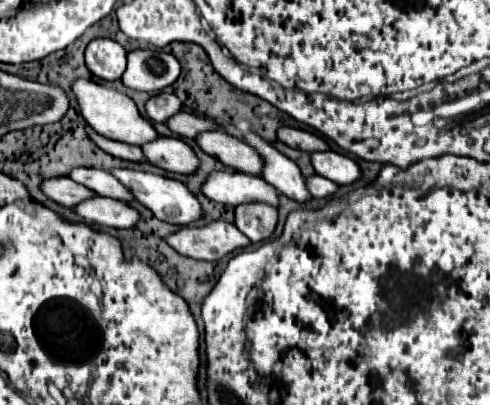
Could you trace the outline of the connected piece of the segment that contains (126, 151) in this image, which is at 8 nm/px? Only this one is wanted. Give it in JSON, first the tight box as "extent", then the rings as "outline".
{"extent":[86,126,144,162],"outline":[[[86,126],[86,134],[98,148],[108,152],[110,156],[116,156],[116,158],[122,158],[122,160],[132,160],[132,162],[144,162],[140,146],[132,146],[132,144],[124,144],[124,142],[118,142],[118,140],[104,138],[98,132],[94,132],[90,126]]]}

